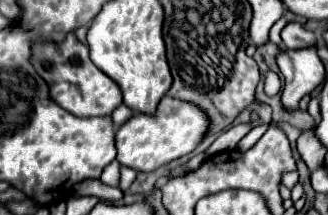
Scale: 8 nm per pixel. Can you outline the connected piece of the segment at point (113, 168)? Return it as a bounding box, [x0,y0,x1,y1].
[99,161,119,185]

